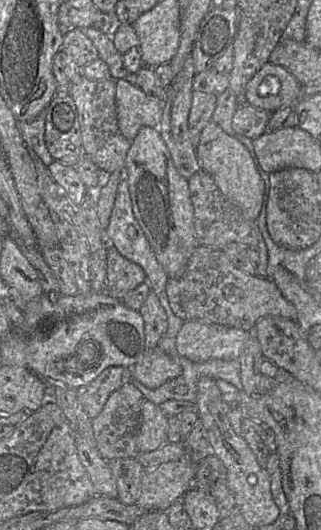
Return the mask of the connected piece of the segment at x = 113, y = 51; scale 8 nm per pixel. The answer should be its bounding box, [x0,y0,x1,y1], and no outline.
[79,27,136,85]

